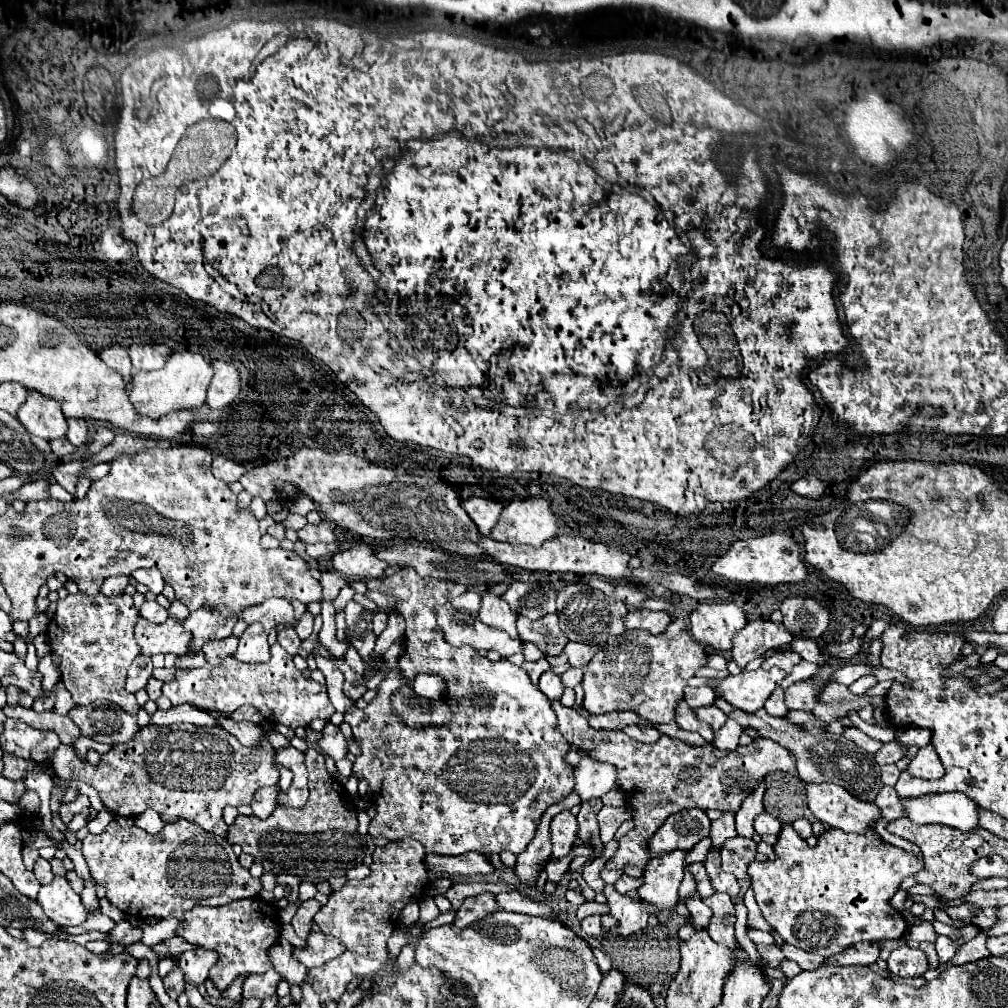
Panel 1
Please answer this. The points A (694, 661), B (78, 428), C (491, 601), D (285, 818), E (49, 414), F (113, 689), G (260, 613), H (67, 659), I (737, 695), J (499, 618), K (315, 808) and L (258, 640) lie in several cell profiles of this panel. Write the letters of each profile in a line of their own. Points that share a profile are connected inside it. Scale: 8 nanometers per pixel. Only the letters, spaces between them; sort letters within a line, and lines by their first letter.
A
B
C J
D K
E
F H
G
I
L

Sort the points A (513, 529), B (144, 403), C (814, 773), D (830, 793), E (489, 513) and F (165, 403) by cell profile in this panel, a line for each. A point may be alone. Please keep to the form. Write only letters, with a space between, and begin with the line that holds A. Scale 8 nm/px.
A
B F
C
D
E

